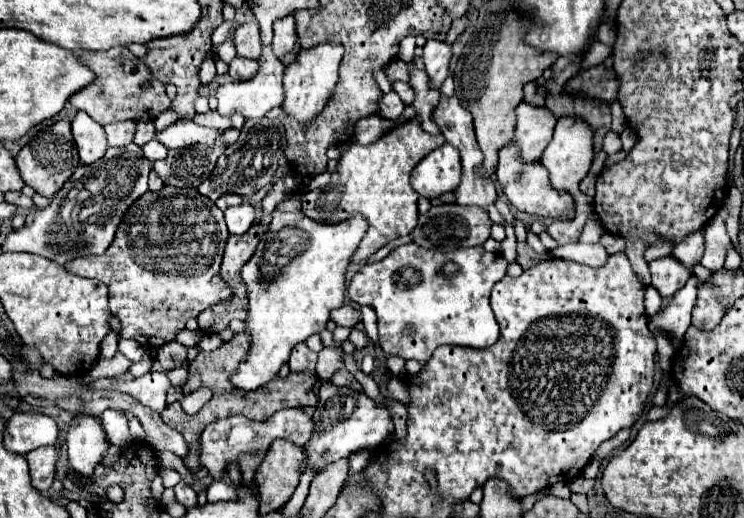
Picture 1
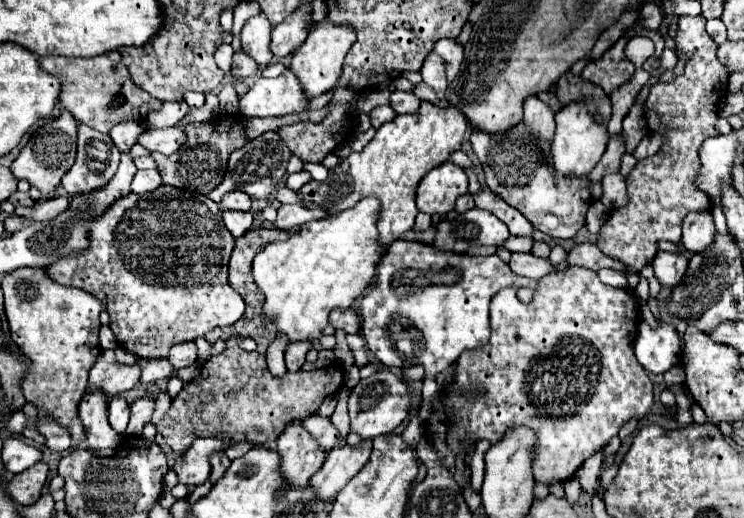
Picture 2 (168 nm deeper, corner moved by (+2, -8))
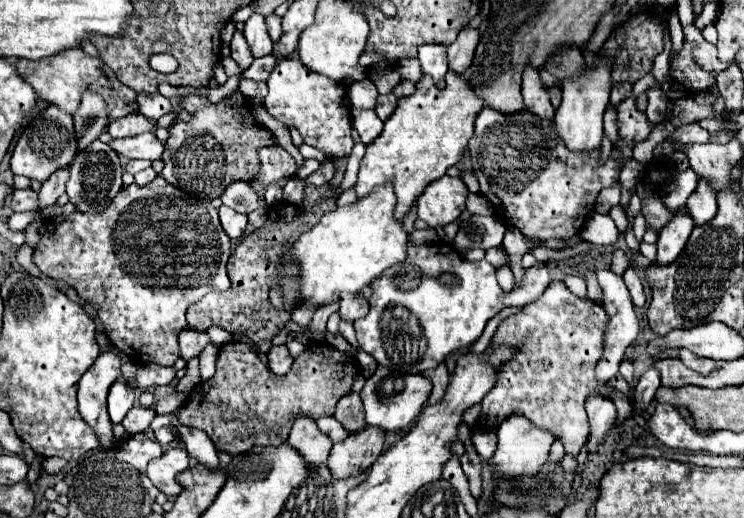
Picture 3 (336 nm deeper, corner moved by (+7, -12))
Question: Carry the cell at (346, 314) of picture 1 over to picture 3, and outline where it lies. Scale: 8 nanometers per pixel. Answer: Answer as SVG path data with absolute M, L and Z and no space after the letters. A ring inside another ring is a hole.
M363 294L361 296L339 296L337 304L339 304L337 314L341 316L341 320L347 320L347 322L355 322L367 316L367 310L369 310L369 302L365 300Z

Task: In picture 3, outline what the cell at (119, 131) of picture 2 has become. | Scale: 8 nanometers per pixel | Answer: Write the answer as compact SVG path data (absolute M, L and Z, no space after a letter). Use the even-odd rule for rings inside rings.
M135 112L135 114L123 116L121 120L115 120L113 124L109 124L107 132L111 134L111 138L129 138L129 136L137 136L137 134L149 132L153 128L155 126L153 126L151 120L147 120L141 112Z

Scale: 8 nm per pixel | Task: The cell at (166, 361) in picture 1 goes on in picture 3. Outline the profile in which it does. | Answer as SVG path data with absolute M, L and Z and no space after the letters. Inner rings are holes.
M185 328L179 336L179 356L189 362L191 358L199 356L199 352L209 344L207 332L195 332L193 328Z

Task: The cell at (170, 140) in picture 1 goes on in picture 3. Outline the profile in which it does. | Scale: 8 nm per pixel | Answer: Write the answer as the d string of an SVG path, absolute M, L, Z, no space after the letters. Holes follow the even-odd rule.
M145 132L135 138L111 140L109 146L127 158L141 158L141 160L159 160L165 150L165 144L155 136L155 132Z

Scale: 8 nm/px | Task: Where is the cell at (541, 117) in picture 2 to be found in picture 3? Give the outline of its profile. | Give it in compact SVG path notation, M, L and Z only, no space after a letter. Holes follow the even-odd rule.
M527 68L523 72L523 98L525 98L525 108L545 120L553 120L553 112L555 108L549 102L547 90L541 84L541 78L537 74L537 70Z

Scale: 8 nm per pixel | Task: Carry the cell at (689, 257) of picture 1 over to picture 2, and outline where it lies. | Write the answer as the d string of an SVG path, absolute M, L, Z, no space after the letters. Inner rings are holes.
M712 210L690 212L690 216L686 216L682 224L682 246L692 254L704 252L712 244L714 234L716 234L716 226L712 218Z

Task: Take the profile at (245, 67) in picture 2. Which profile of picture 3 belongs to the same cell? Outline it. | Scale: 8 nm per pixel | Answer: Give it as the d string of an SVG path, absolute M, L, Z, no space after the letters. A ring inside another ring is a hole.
M237 30L233 40L231 40L231 58L239 64L241 70L245 70L253 64L253 54L249 52L249 46L247 46L241 30Z

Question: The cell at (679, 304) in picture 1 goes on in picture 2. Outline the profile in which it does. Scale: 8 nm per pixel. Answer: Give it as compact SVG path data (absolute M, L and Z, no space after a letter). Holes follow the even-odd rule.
M642 322L634 340L634 354L648 372L664 374L678 362L680 336L674 326L660 322L658 328L650 328Z

